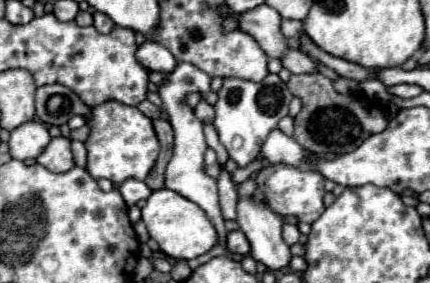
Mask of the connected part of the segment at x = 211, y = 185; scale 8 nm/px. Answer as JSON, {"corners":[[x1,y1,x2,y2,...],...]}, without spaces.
{"corners":[[177,63,175,69,165,75,165,81,157,89,157,93,161,97,161,107,167,113,167,121,171,123,171,127,175,131,175,151,173,151,173,157,171,157,167,171,165,171,165,187,171,191,177,191,179,195,197,203,207,213,213,227,217,229,219,245,227,247,227,229,225,229,225,219,223,219,221,207,219,207,217,181,205,173,205,163,203,163,203,155,207,151,207,143,205,143,205,135,203,135,203,123,195,117,193,109,185,103,187,95,191,95,195,91,207,93,209,85,211,85,211,77,207,73,199,71,191,63]]}

